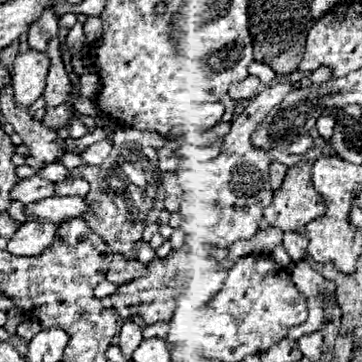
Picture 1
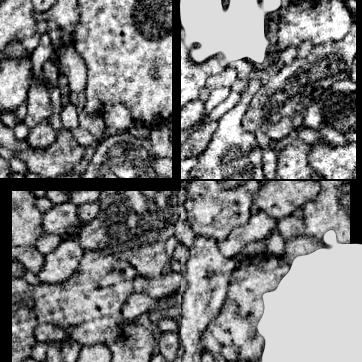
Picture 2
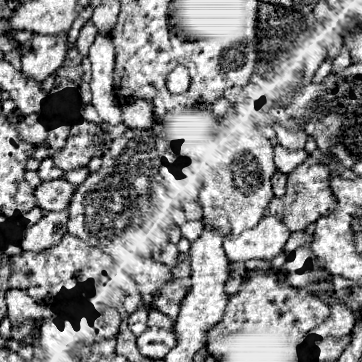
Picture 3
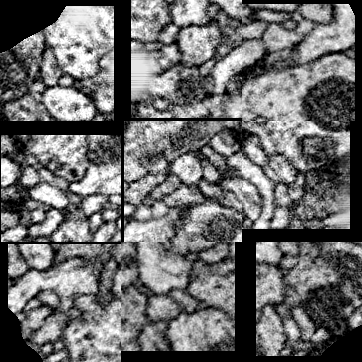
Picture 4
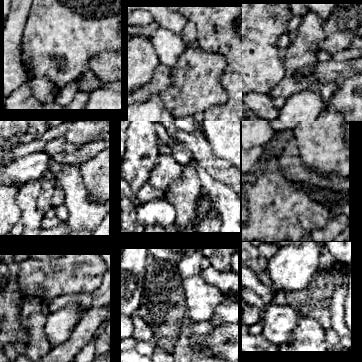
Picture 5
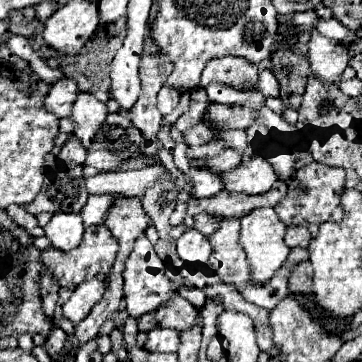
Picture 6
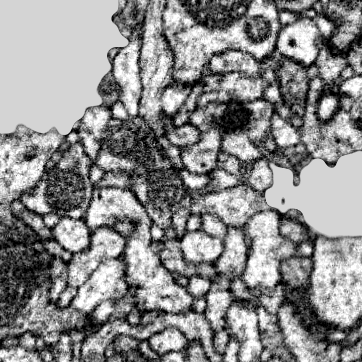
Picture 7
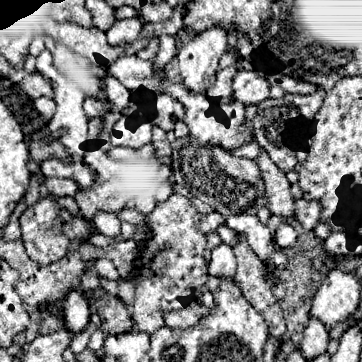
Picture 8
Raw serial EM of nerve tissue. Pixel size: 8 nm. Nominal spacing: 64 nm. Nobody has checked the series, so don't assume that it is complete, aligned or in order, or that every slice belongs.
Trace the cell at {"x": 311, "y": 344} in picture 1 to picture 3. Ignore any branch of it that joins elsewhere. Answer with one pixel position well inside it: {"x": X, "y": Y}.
{"x": 332, "y": 349}

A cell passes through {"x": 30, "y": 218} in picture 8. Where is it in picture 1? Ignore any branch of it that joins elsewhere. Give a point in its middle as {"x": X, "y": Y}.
{"x": 296, "y": 204}

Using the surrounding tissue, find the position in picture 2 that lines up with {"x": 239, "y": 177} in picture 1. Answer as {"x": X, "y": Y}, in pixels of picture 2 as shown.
{"x": 232, "y": 171}

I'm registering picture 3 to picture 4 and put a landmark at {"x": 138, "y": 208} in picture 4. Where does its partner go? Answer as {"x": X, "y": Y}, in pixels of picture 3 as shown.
{"x": 181, "y": 229}

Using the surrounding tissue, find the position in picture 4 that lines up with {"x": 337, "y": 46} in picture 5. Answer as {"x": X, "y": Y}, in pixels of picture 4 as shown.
{"x": 160, "y": 96}

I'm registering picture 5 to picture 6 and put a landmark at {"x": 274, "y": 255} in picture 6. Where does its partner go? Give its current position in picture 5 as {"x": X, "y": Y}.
{"x": 261, "y": 134}

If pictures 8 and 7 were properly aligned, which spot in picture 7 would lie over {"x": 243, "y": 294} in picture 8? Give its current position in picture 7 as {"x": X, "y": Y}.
{"x": 172, "y": 52}

